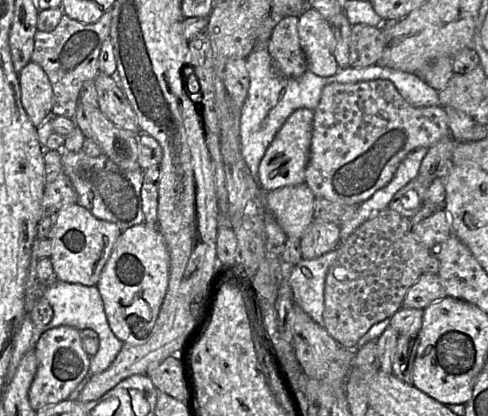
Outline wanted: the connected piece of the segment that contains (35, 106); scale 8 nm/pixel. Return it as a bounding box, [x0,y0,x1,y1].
[19,61,53,128]

